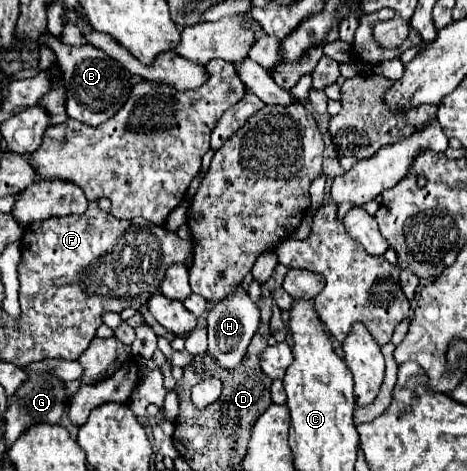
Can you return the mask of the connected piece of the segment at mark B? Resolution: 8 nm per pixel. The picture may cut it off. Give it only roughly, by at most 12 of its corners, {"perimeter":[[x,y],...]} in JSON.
{"perimeter":[[91,45],[55,51],[69,117],[99,125],[125,105],[131,73]]}

